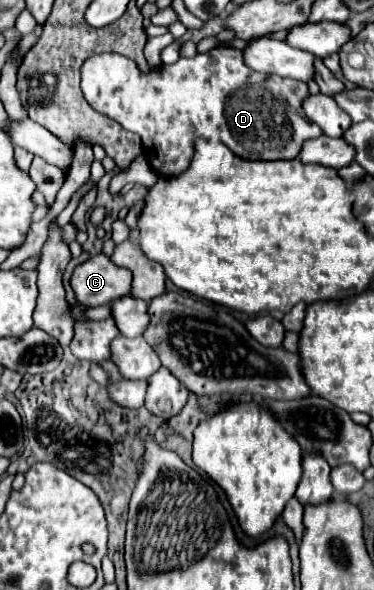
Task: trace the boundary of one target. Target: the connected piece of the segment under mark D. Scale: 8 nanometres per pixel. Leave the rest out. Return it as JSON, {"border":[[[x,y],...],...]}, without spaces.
{"border":[[[214,48],[194,58],[180,58],[148,74],[142,74],[133,60],[121,54],[96,54],[84,62],[80,86],[94,110],[110,116],[142,138],[144,158],[160,176],[182,174],[194,156],[194,140],[199,137],[222,140],[236,156],[246,160],[292,160],[300,154],[306,140],[322,134],[320,128],[302,114],[302,100],[308,96],[308,86],[304,82],[274,74],[258,74],[244,64],[242,52],[232,48]]]}

